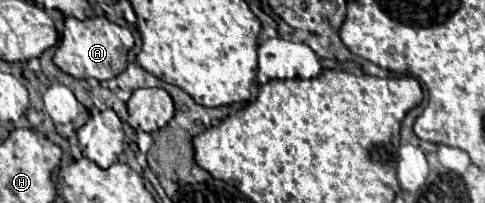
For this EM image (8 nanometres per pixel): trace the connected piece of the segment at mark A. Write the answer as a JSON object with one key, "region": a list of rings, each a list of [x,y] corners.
{"region":[[[67,17],[53,63],[71,77],[77,77],[77,79],[95,77],[97,81],[107,81],[125,71],[127,53],[131,47],[133,47],[131,31],[127,27],[119,27],[111,23],[107,17],[93,17],[85,21]]]}

